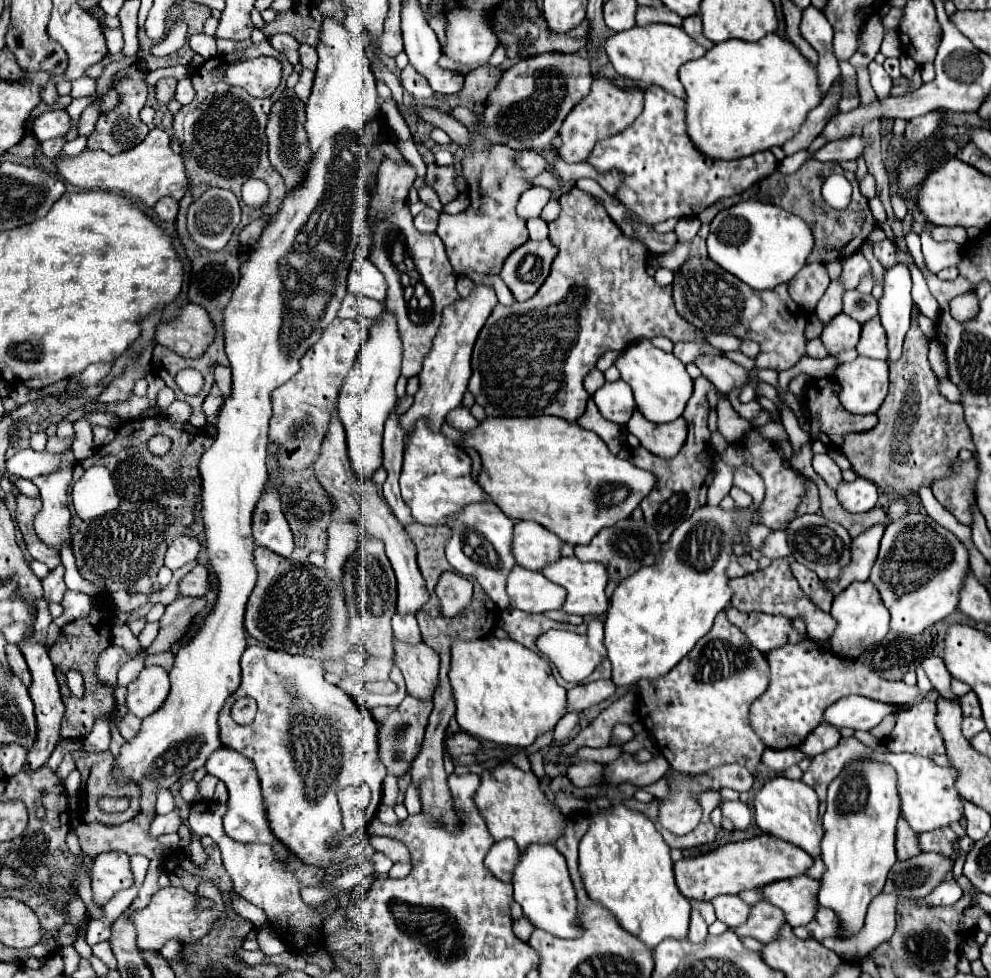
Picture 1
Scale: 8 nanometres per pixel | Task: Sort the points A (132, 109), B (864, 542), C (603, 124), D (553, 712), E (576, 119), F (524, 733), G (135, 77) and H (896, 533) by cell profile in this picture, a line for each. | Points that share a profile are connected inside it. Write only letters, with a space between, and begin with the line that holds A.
A G
B
C E
D F
H

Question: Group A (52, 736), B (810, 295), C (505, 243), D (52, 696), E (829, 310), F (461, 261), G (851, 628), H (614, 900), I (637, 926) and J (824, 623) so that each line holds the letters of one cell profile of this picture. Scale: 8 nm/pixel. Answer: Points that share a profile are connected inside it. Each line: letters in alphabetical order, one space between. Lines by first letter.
A D
B
C F
E
G
H I
J

